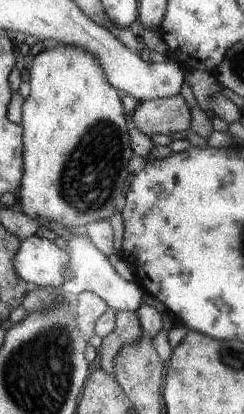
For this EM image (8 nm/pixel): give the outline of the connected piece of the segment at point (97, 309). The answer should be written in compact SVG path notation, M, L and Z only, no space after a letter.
M79 292L75 296L76 328L86 339L94 335L94 323L97 318L109 314L106 303L91 292Z

